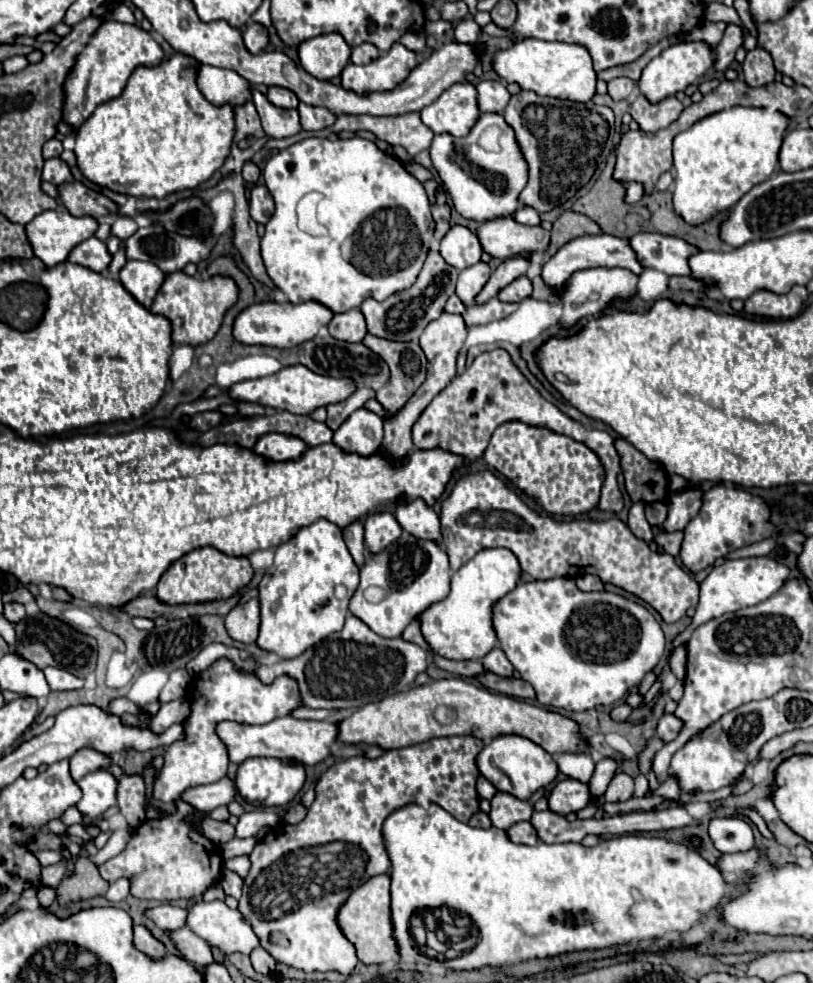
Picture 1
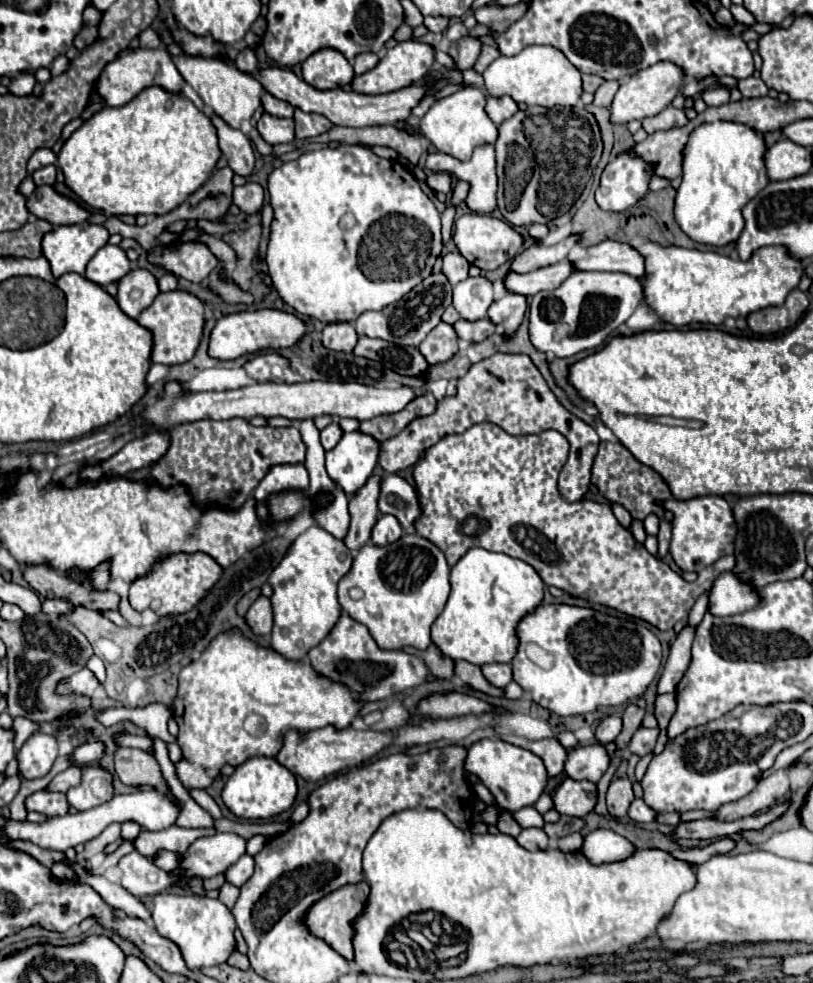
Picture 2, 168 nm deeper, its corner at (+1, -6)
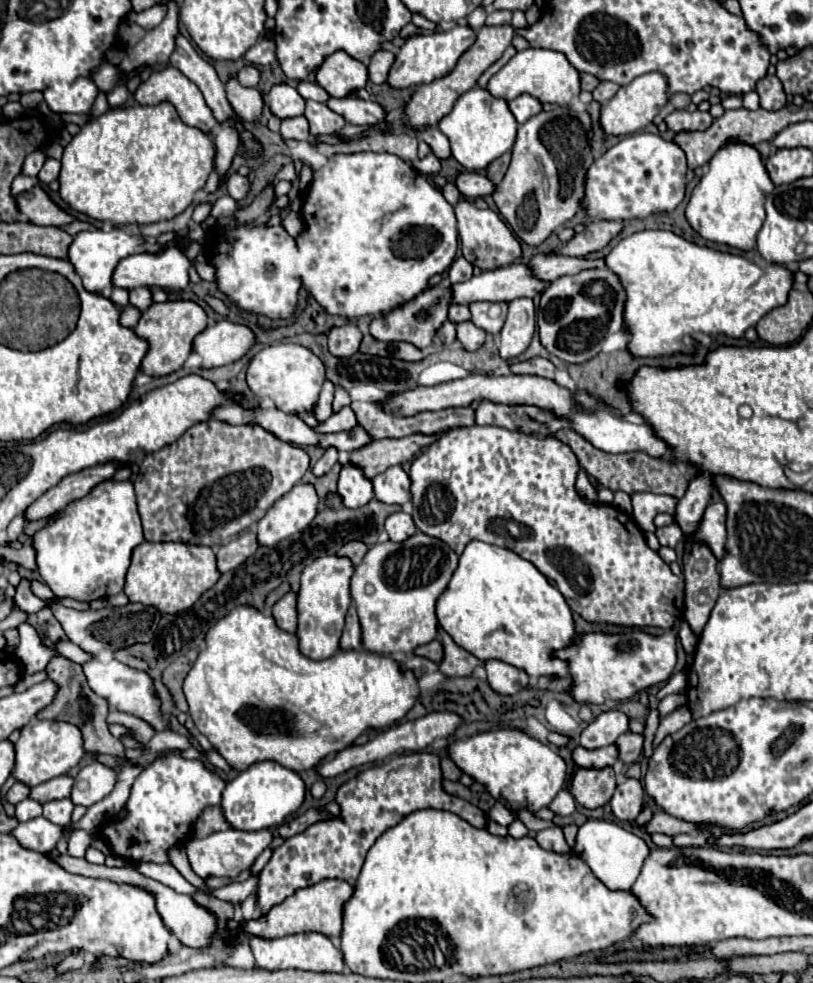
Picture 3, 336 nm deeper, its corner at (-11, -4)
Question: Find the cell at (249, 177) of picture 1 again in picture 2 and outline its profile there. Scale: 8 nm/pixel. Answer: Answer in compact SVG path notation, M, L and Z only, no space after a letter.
M211 114L211 124L217 130L219 136L219 148L223 152L223 156L227 158L231 170L235 174L241 176L249 176L255 164L255 154L253 154L253 144L251 140L241 132L231 128L223 118L219 118L217 114Z

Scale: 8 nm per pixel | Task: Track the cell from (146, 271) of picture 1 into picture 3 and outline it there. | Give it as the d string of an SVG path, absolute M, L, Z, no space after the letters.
M145 286L131 290L131 292L129 292L129 302L131 302L131 306L135 306L137 310L145 312L145 310L147 310L147 308L153 304L151 290L149 290L149 288L145 288Z

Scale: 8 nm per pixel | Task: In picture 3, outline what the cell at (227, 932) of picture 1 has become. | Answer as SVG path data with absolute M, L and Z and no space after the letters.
M61 854L55 862L59 862L67 872L73 872L73 874L83 874L83 876L89 876L89 878L105 878L105 880L111 880L111 882L117 882L117 884L131 884L131 886L137 886L149 894L155 896L155 902L157 902L157 912L163 920L163 924L167 926L169 932L173 932L177 936L177 940L189 948L209 948L211 942L213 942L213 936L217 934L217 916L197 904L191 896L187 894L179 894L175 892L173 888L157 882L157 880L151 880L147 876L143 876L141 872L133 870L133 868L109 868L109 866L99 866L99 864L91 864L87 862L85 858L71 858L67 854Z

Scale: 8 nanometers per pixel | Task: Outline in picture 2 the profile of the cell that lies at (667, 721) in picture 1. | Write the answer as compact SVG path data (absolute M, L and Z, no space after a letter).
M641 726L641 728L633 734L633 738L631 738L631 742L629 742L629 750L631 750L631 754L645 756L647 752L651 752L653 746L655 746L657 736L659 736L659 728L649 730L649 728L643 728L643 726Z

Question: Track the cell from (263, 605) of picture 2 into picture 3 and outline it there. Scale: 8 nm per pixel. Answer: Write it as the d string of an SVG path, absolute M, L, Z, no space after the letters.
M289 592L283 598L279 598L271 610L277 626L285 632L295 632L297 626L297 610L295 610L295 594Z

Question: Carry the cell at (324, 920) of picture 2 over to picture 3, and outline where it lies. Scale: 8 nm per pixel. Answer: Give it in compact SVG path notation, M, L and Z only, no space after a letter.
M323 880L315 886L295 892L283 904L275 906L275 910L271 910L267 916L251 920L251 922L229 922L229 928L235 932L239 926L243 926L251 934L263 936L263 938L279 938L279 936L297 934L297 932L319 932L329 938L339 938L343 932L343 908L353 896L353 892L355 892L355 886L345 880Z

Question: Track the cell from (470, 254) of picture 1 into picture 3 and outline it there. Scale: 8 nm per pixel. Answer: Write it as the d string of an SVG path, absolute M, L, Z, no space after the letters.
M459 256L459 258L451 264L451 268L449 268L449 280L451 280L453 284L467 282L471 276L473 276L473 266L471 266L463 256Z

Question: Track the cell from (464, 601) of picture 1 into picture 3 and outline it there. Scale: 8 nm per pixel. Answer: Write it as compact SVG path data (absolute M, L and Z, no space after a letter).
M479 540L469 542L467 548L465 548L465 552L463 552L461 558L459 558L459 566L457 566L457 570L455 570L455 574L453 574L453 578L451 578L451 582L449 582L449 586L447 586L447 590L441 594L441 598L439 598L439 602L437 602L437 618L439 618L441 628L453 638L453 642L455 642L457 646L461 646L463 650L471 652L473 656L477 656L477 658L483 660L483 662L497 658L497 660L503 660L503 662L507 662L507 664L513 664L513 666L525 670L529 676L561 676L561 678L567 676L567 664L565 664L563 660L555 658L555 656L549 656L549 654L551 654L553 650L557 650L557 648L567 646L567 642L571 642L571 638L575 638L571 608L567 606L567 602L565 602L565 598L561 596L561 592L559 592L529 560L521 558L519 554L515 554L515 552L509 550L509 548L493 546L493 544L479 542Z

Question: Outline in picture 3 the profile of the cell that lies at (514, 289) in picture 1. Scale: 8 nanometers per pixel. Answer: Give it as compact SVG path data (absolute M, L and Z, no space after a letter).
M517 298L509 302L505 326L501 330L499 354L515 358L527 350L535 332L535 306L531 298Z

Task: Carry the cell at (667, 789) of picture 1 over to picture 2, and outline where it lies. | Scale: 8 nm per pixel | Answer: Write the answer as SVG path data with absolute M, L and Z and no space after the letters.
M635 800L629 808L629 818L633 822L639 822L639 824L645 824L651 821L655 821L657 818L657 812L653 812L651 807L647 806L643 800Z

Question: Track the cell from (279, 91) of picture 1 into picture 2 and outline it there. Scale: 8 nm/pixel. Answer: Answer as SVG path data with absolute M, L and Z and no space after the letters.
M269 92L263 94L261 104L263 104L263 110L267 114L271 114L271 116L277 116L277 118L293 118L293 110L295 108L291 104L287 104L285 100L279 100L279 98L271 96Z

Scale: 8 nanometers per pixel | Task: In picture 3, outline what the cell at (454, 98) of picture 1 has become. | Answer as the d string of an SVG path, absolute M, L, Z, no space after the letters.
M473 88L461 94L453 110L439 120L439 130L449 138L451 154L461 166L467 170L485 170L489 162L511 150L515 142L517 122L505 100L491 96L485 88Z

